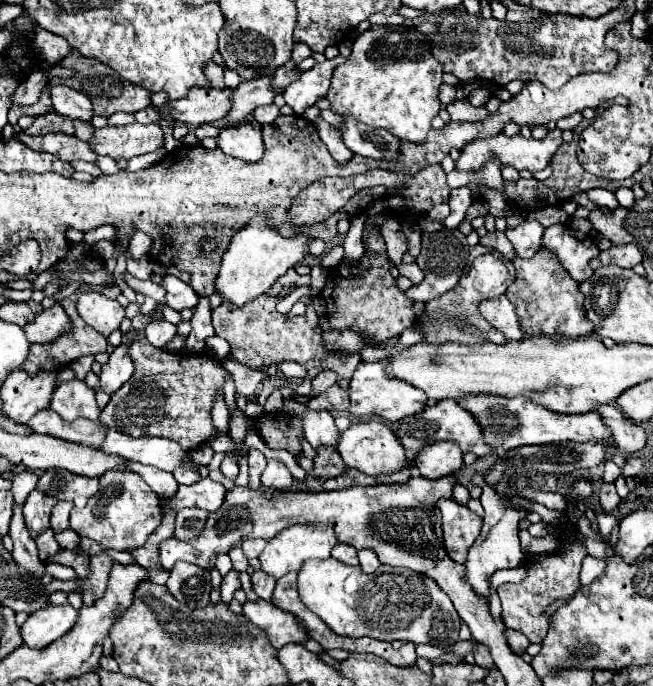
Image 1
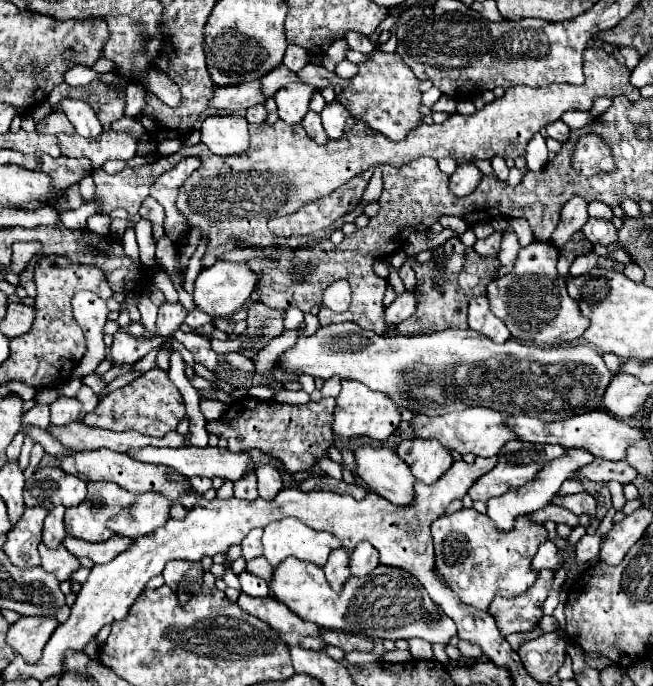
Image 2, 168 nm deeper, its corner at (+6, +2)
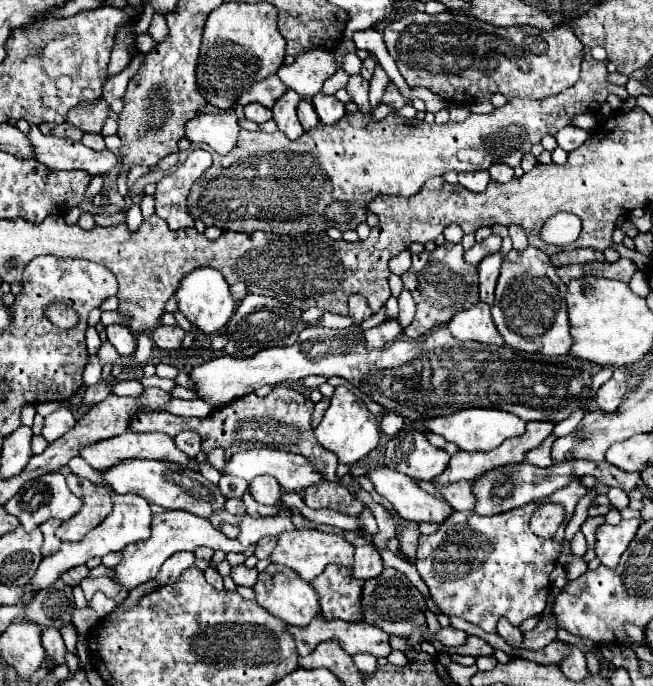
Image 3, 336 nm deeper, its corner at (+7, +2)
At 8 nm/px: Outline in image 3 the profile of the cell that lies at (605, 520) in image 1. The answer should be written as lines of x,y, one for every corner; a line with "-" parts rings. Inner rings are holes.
576,479
576,483
552,493
544,501
532,501
492,517
480,517
476,511
454,511
434,535
422,535
416,569
442,613
464,617
488,633
496,631
500,617
506,617
512,625
520,625
524,619
540,615
550,595
548,575
560,555
564,525
574,513
574,499
578,503
584,495
586,487
-
540,503
558,503
566,511
564,525
558,527
552,539
542,539
530,529
530,517

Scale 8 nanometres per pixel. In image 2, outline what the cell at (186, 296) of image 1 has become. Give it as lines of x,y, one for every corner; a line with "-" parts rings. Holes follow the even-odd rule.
165,303
159,307
159,317
157,317
157,335
167,337
173,335
185,321
187,311
181,307
181,303

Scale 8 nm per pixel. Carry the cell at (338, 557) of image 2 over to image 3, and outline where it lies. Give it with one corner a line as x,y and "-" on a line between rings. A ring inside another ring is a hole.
330,563
312,585
320,595
320,609
324,617
342,621
360,621
360,587
364,581
352,577
348,567

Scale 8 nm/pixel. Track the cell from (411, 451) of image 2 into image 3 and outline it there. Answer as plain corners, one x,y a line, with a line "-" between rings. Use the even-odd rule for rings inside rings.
400,431
386,445
384,465
418,481
432,481
448,467
450,455
430,445
420,431

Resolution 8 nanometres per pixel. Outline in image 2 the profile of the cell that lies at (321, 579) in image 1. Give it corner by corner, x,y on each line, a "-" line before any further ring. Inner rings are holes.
289,557
289,559
285,559
283,563
279,563
273,569
269,591
271,591
271,595
277,601
281,601
283,605
287,605
303,621
317,623
323,629
339,629
339,631
347,631
347,633
359,633
359,635
365,635
369,639
393,639
393,641
397,641
397,639
419,637
423,641
441,643
441,645
447,645
449,639
453,635
457,635
453,619
449,619
441,611
441,607
437,607
437,603
433,603
433,599
429,599
429,595
421,587
421,583
413,575
409,575
407,571
401,571
401,569
389,567
389,565
375,567
367,577
351,577
349,583
343,585
341,595
337,595
329,587
329,583
327,583
325,573
323,573
321,567
317,567
313,563
303,563
303,561
297,561
297,559

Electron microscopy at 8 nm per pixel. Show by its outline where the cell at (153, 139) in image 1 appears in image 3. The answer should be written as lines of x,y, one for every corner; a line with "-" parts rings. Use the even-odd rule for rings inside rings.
31,125
28,139
36,147
36,159
50,169
84,169
90,175
104,175
120,161
120,157
110,149
92,151
80,141
48,137
38,125

